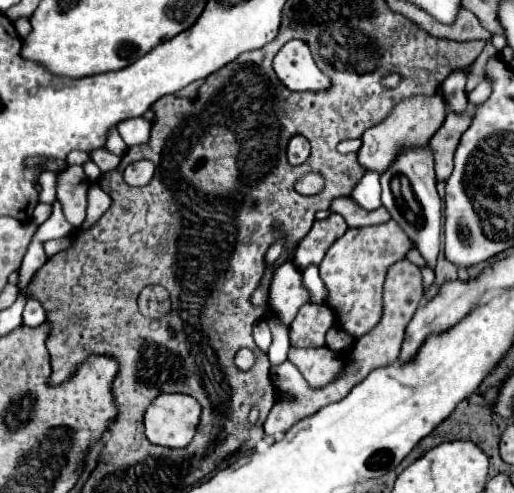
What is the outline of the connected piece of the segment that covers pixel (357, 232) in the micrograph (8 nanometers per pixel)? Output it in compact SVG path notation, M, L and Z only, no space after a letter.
M389 220L385 224L367 226L367 228L347 228L342 237L333 242L333 246L327 250L323 262L319 264L319 276L327 288L327 304L331 310L335 310L335 320L345 328L351 336L363 336L375 324L381 320L383 314L383 282L389 266L403 260L409 250L413 250L413 242L409 242L409 236L401 230L401 226L395 220Z

